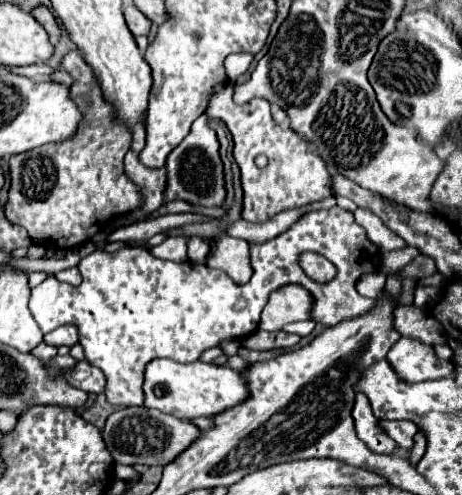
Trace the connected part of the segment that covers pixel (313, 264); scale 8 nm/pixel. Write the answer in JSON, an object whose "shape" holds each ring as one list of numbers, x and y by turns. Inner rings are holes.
{"shape":[[305,253,305,255,301,255,301,267,303,267,303,271,305,271,311,279,321,281,321,283,335,277,335,267,333,267,327,259,317,257,315,253]]}

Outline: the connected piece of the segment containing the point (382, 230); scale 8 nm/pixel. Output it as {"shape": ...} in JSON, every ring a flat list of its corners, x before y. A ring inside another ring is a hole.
{"shape":[[357,209,355,211,355,221,367,231,367,237,379,247,379,249,399,249,405,247,405,241,395,235,393,231,389,231,381,219,377,215,373,215,367,209]]}

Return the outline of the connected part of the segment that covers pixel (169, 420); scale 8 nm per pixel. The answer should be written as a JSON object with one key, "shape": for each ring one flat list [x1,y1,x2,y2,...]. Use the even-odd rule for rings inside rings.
{"shape":[[145,405,125,407,125,409,111,413,103,429,103,441,109,447,115,463,121,463,121,465,137,465,137,463,167,465,183,449,187,449,197,437,199,437,199,429,193,423,185,419,177,419,173,415,165,415]]}

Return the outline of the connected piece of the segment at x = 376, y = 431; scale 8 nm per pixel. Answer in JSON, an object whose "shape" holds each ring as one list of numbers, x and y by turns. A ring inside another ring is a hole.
{"shape":[[357,393,355,397,355,407,353,407,353,421,359,439,373,451,373,453,393,453,397,443,385,435,385,431,379,427,377,417,371,413,369,399,365,393]]}

